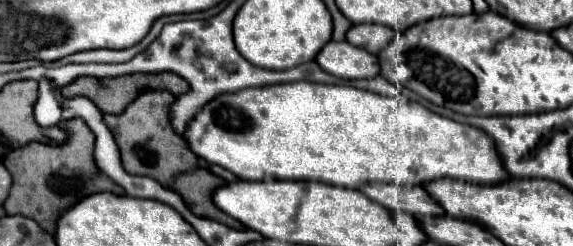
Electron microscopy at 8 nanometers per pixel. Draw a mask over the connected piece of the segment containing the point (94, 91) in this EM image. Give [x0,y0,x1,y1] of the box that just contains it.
[61,73,187,115]

